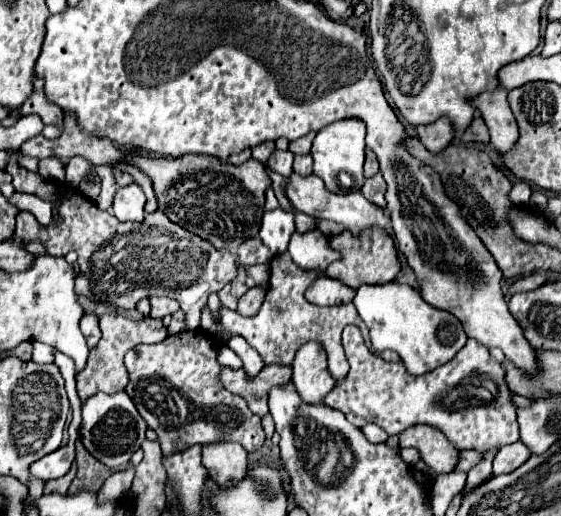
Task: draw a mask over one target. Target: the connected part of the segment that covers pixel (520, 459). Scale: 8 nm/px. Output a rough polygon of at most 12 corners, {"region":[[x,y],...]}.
{"region":[[521,441],[505,445],[493,459],[493,475],[521,467],[531,451]]}

